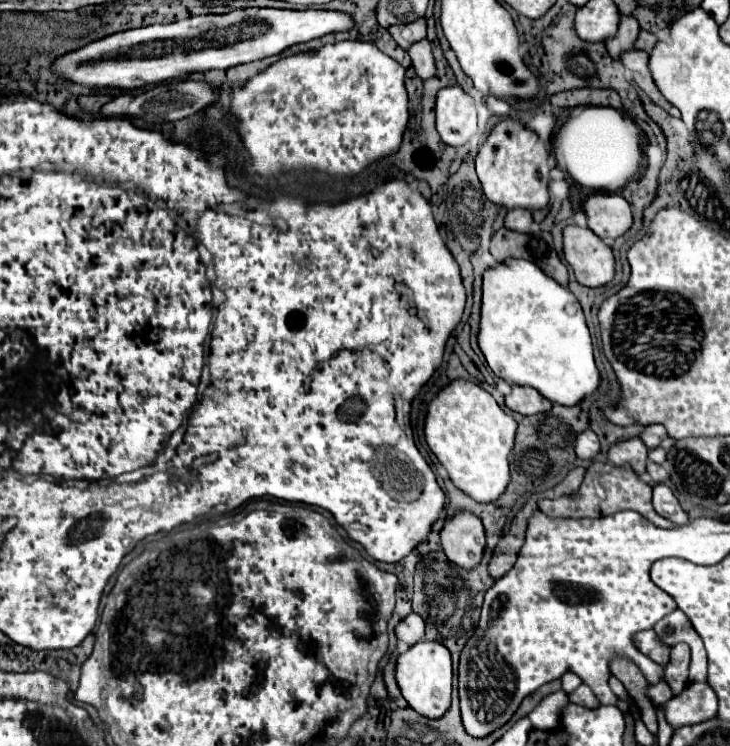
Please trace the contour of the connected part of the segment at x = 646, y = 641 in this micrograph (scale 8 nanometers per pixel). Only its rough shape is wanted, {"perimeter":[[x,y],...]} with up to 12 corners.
{"perimeter":[[651,631],[633,635],[635,647],[659,665],[669,661],[669,649]]}

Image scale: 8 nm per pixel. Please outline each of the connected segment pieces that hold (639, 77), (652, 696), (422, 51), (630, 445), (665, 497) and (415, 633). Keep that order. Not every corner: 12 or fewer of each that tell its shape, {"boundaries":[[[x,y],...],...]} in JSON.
{"boundaries":[[[623,51],[621,65],[627,67],[655,105],[680,118],[657,89],[649,73],[645,51]],[[663,681],[649,685],[645,695],[653,707],[673,697]],[[429,41],[407,49],[417,75],[425,81],[435,75]],[[639,437],[613,443],[607,453],[613,465],[629,463],[645,475],[647,447]],[[667,485],[653,487],[653,507],[675,525],[687,523],[677,497]],[[409,613],[395,627],[407,645],[423,637],[423,619]]]}

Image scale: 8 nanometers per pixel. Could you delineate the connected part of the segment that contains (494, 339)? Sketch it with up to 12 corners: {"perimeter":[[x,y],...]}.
{"perimeter":[[531,261],[483,273],[497,377],[575,405],[599,385],[579,301]]}

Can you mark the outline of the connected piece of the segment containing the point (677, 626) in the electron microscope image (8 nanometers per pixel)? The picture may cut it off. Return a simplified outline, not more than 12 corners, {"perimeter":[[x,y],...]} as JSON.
{"perimeter":[[675,609],[653,625],[653,631],[667,647],[687,643],[693,661],[705,663],[703,641],[697,637],[687,615]]}

